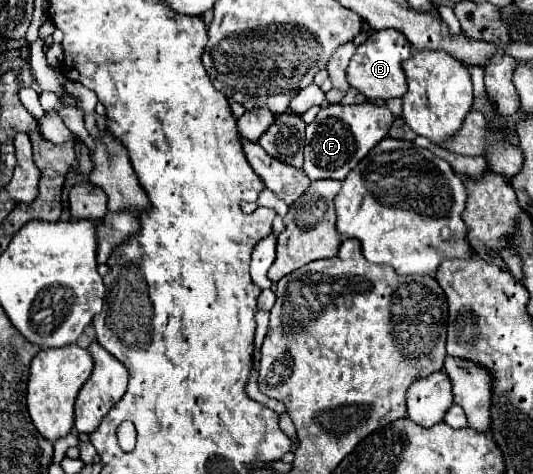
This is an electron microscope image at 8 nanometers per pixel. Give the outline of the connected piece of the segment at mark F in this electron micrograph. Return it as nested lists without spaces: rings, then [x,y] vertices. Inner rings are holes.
[[[331,104],[321,108],[311,124],[307,124],[307,144],[305,144],[305,164],[303,172],[311,180],[343,180],[351,168],[361,162],[367,152],[387,136],[391,128],[393,114],[387,106],[375,104]]]

